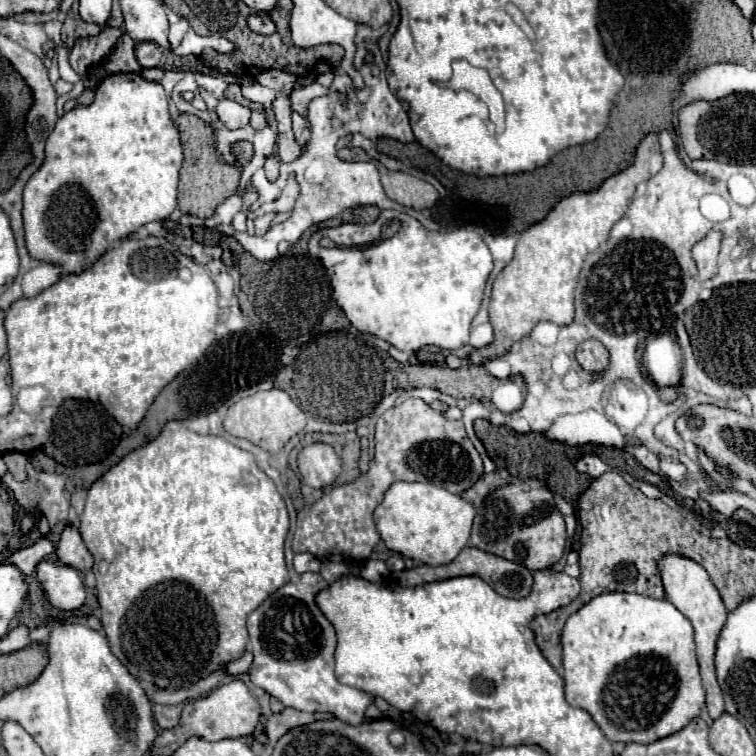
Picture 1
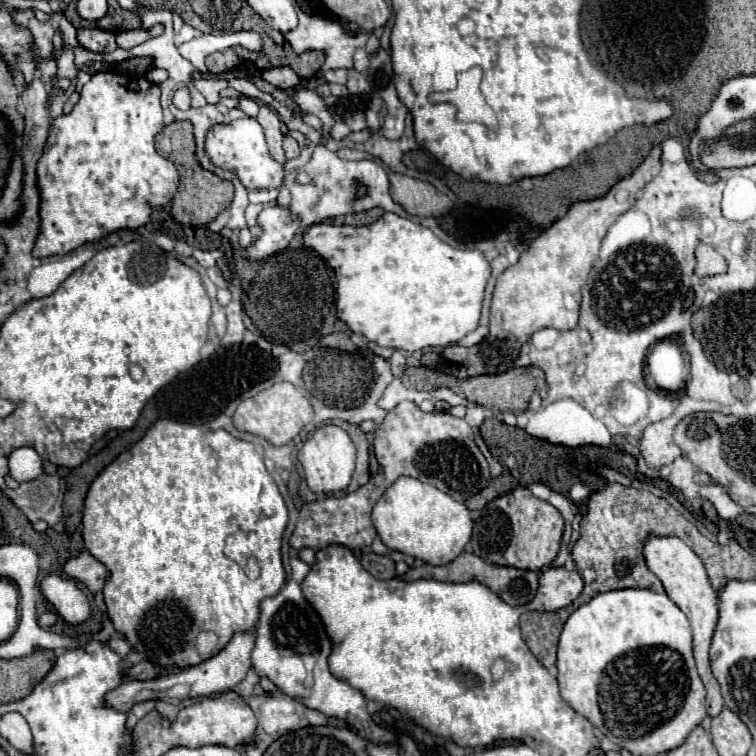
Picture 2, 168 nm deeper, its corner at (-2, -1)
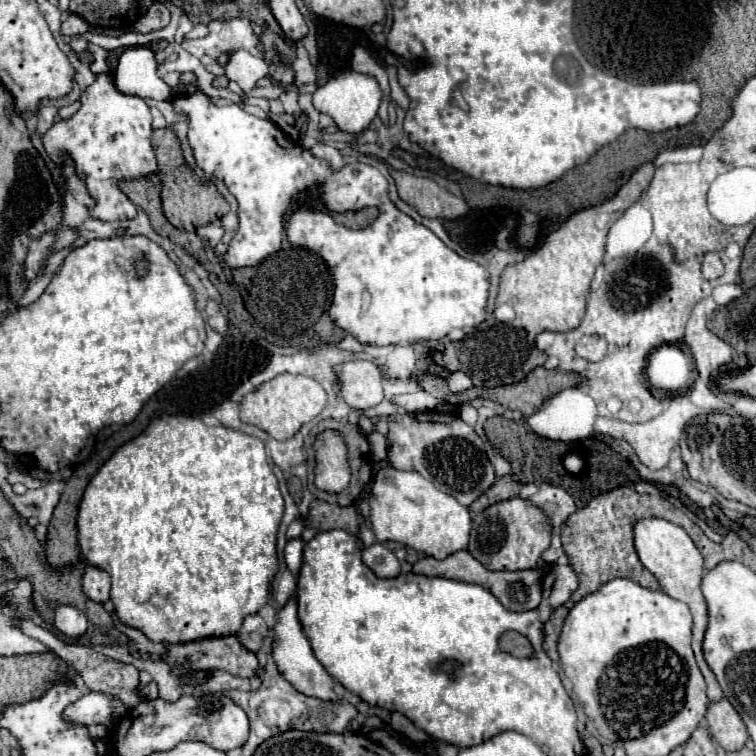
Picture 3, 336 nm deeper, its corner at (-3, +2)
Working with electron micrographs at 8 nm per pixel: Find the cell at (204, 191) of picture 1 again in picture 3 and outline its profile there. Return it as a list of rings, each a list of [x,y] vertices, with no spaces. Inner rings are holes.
[[[160,128],[154,130],[152,134],[152,148],[156,150],[156,160],[158,160],[158,176],[162,180],[162,206],[168,222],[176,228],[186,228],[186,226],[206,226],[220,218],[222,214],[228,212],[226,200],[218,194],[216,186],[212,182],[200,182],[200,178],[186,166],[182,158],[182,150],[178,144],[178,138],[170,128]]]

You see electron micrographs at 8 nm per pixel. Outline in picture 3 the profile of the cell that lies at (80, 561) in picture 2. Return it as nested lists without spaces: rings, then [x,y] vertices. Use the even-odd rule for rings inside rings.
[[[88,566],[82,586],[84,586],[84,594],[90,600],[100,602],[100,604],[110,600],[110,576],[104,570]]]

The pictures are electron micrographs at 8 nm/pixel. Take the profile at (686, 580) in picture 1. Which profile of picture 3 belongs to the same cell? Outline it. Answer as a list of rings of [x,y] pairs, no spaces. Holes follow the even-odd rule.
[[[644,518],[644,520],[638,520],[634,524],[634,548],[638,552],[640,562],[656,576],[656,580],[660,584],[660,590],[666,592],[668,596],[688,604],[688,608],[690,608],[690,612],[694,616],[692,650],[696,654],[698,668],[700,668],[702,676],[706,678],[708,698],[712,702],[724,698],[714,672],[710,672],[708,664],[702,658],[702,638],[704,638],[704,630],[706,630],[706,624],[708,624],[708,608],[706,608],[706,600],[704,600],[702,590],[700,590],[700,582],[702,582],[702,576],[704,576],[702,554],[698,552],[694,542],[690,540],[690,536],[680,526],[676,526],[676,524],[672,524],[672,522],[664,520],[664,518]]]

